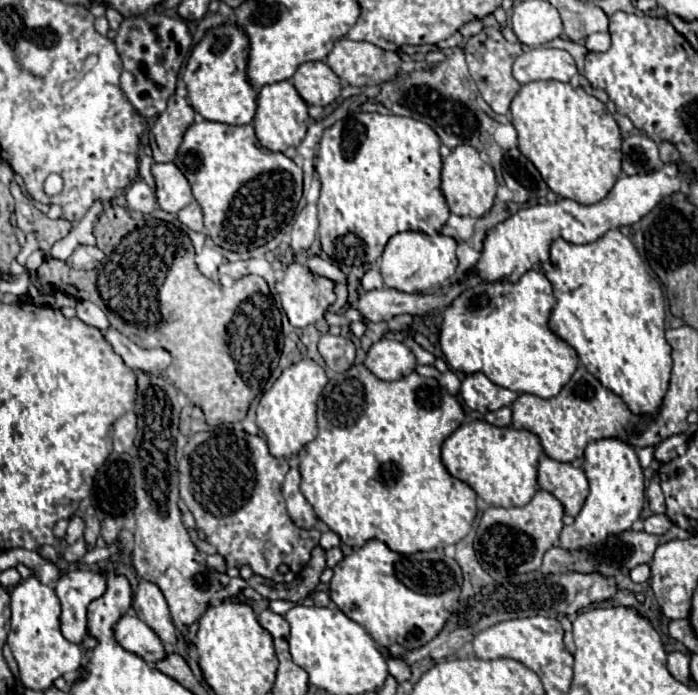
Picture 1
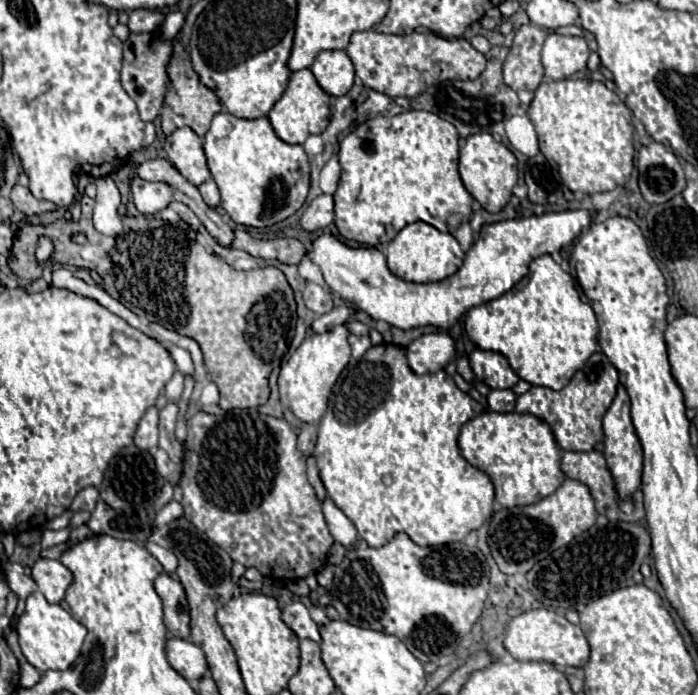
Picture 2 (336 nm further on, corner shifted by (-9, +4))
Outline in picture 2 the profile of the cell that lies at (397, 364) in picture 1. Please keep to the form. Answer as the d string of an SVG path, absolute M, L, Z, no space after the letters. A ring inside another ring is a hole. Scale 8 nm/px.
M436 332L436 334L426 334L414 340L406 348L408 364L416 374L428 374L428 372L438 372L448 366L450 360L456 358L456 348L454 340L448 334Z

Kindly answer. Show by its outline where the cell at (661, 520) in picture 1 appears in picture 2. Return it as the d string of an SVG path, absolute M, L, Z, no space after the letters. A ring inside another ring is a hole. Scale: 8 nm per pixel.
M598 450L592 452L564 452L562 456L562 470L568 478L580 480L582 484L586 484L596 500L596 510L598 514L608 516L610 520L626 520L626 522L640 522L644 518L644 504L642 504L642 492L636 490L632 496L628 496L626 500L616 498L616 488L614 488L614 478L606 466L604 454Z

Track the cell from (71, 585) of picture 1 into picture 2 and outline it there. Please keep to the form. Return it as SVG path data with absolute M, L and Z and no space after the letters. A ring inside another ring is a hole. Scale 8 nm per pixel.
M38 558L34 562L32 578L50 604L58 604L64 598L68 584L72 582L72 574L68 572L68 568L64 568L58 560L48 558Z

